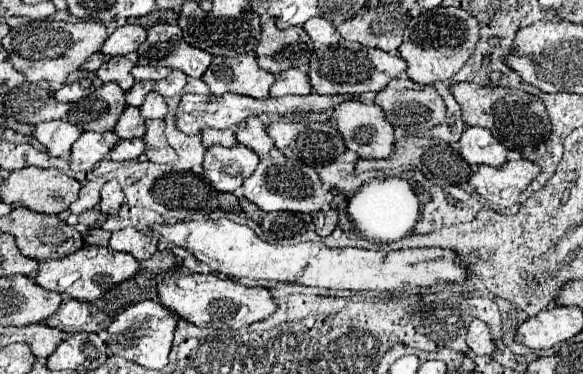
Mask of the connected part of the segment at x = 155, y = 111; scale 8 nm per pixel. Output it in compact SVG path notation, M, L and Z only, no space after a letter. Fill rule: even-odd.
M151 91L145 97L145 103L141 105L141 115L145 119L161 119L161 117L165 117L167 115L167 103L165 103L165 99L159 93Z

